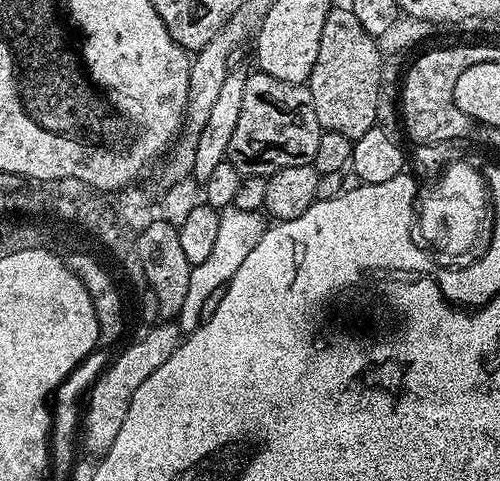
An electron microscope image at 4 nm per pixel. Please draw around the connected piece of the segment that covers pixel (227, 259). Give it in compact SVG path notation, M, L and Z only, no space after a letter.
M235 207L219 210L218 236L214 242L214 248L210 251L210 256L202 263L192 267L190 271L190 288L186 290L186 303L182 303L182 311L178 318L181 334L193 333L200 326L202 306L206 304L206 299L217 287L227 285L234 271L242 267L246 255L254 251L258 239L262 239L266 228L266 217L260 211L242 211Z

